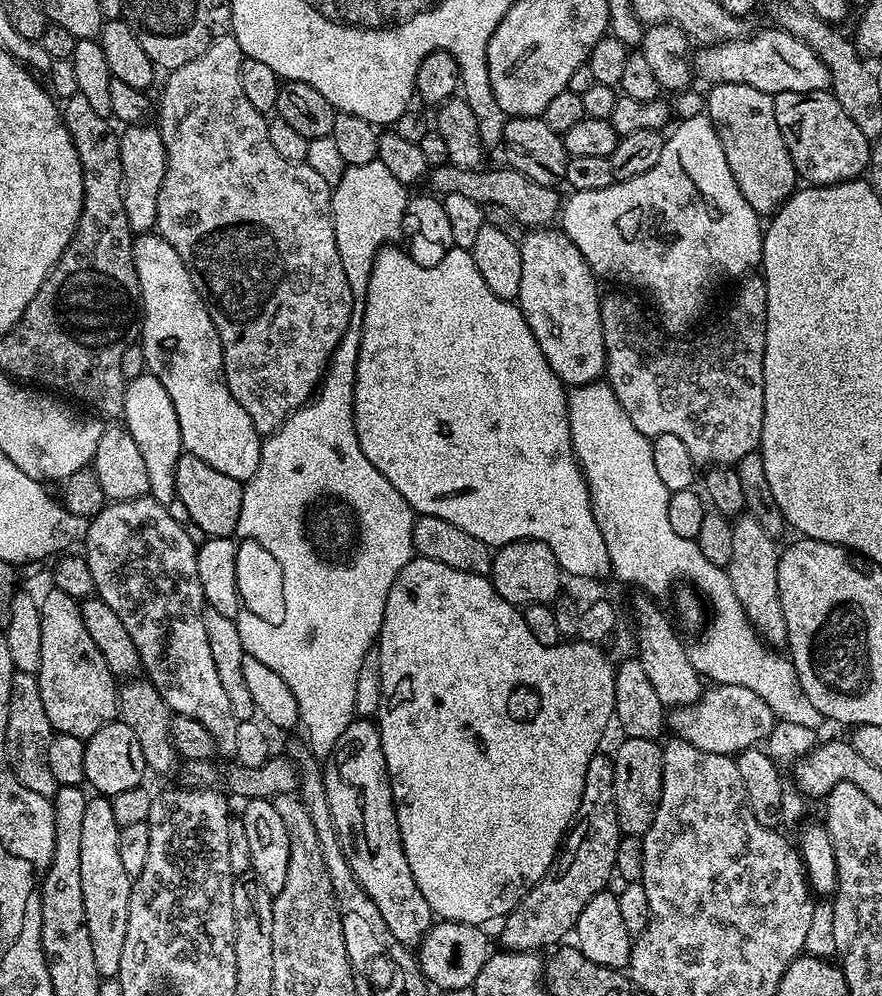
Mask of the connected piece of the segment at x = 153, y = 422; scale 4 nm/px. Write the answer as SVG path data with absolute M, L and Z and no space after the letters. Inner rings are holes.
M145 374L125 383L122 424L130 438L138 442L138 451L146 462L146 474L150 478L148 491L152 499L165 506L171 505L176 500L174 470L184 443L178 430L178 414L174 414L174 402L170 402L170 394L166 394L166 386L162 386L158 378Z

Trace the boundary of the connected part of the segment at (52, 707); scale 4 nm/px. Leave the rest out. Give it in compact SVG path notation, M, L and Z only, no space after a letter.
M52 586L44 597L39 597L38 603L42 622L42 662L34 675L38 690L42 690L42 706L46 709L46 718L50 718L53 733L74 734L74 738L89 740L99 728L117 719L117 677L113 676L110 666L106 666L106 658L102 658L98 646L94 646L94 638L90 638L86 622L82 622L80 604L73 596Z

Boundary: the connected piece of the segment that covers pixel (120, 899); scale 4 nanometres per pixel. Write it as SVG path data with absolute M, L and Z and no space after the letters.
M99 794L89 798L86 802L86 811L82 813L82 906L86 906L84 924L90 930L90 947L101 978L119 977L122 966L122 946L126 946L126 922L130 918L130 894L133 881L126 874L118 854L119 833L120 827L118 822L114 822L114 806L111 799Z

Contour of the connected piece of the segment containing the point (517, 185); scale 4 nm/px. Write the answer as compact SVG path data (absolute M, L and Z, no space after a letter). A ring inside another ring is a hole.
M447 163L429 171L426 180L432 183L431 191L436 194L449 196L450 194L463 194L466 198L471 198L480 205L493 204L494 206L506 206L506 210L514 213L514 218L518 222L535 230L541 226L548 226L560 215L562 207L562 196L556 193L553 186L542 186L526 174L518 174L518 170L501 166L501 168L488 168L483 170L462 170L458 166Z

